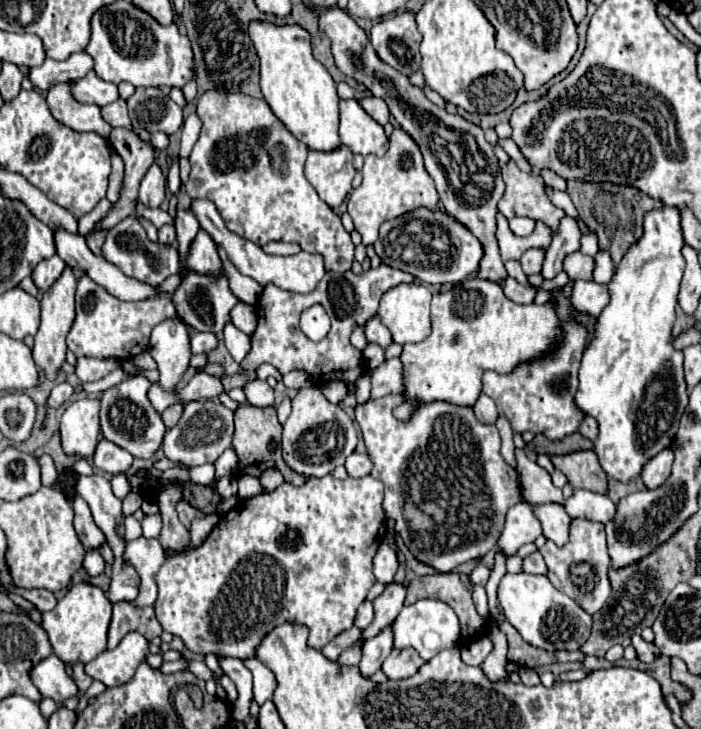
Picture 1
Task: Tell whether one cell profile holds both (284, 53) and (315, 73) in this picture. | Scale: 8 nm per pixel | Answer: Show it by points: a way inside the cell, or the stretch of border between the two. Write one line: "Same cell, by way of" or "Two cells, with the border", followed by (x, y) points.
Same cell, by way of (300, 68)

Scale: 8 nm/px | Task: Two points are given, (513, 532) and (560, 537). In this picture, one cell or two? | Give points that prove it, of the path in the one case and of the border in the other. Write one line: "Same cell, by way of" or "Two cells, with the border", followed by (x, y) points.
Two cells, with the border (533, 504), (534, 515), (536, 515), (538, 521), (540, 521), (541, 523), (543, 534)

